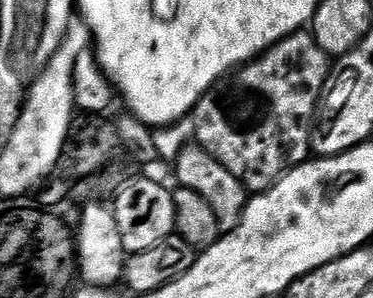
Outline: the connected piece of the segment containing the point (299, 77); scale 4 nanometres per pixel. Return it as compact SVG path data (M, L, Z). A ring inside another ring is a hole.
M297 31L293 33L293 35L284 38L280 44L274 44L271 48L268 48L262 56L252 60L250 64L243 65L243 67L238 69L230 78L220 80L217 87L211 88L200 98L193 113L195 117L195 140L199 147L205 149L209 154L213 154L213 158L217 158L217 162L221 162L221 166L225 166L225 170L229 170L229 174L233 174L233 178L240 180L240 182L247 187L248 193L258 194L266 192L267 189L274 186L276 180L281 179L281 177L287 172L290 172L291 169L296 168L298 164L307 163L309 157L312 155L311 130L328 79L329 57L327 53L319 49L315 37L311 35L310 31Z

